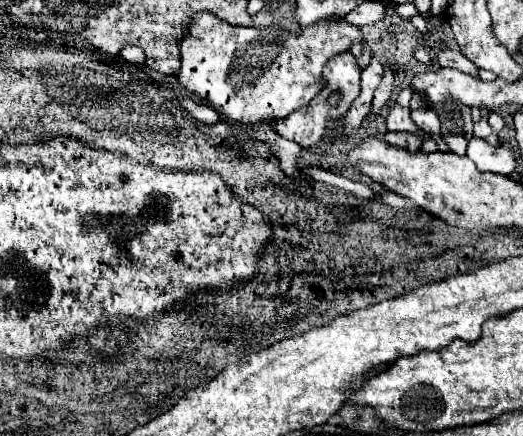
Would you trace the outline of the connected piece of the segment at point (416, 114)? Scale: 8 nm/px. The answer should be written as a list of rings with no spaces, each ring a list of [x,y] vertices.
[[[424,108],[412,110],[411,119],[436,141],[440,151],[448,151],[448,145],[440,138],[440,120],[432,109]]]

